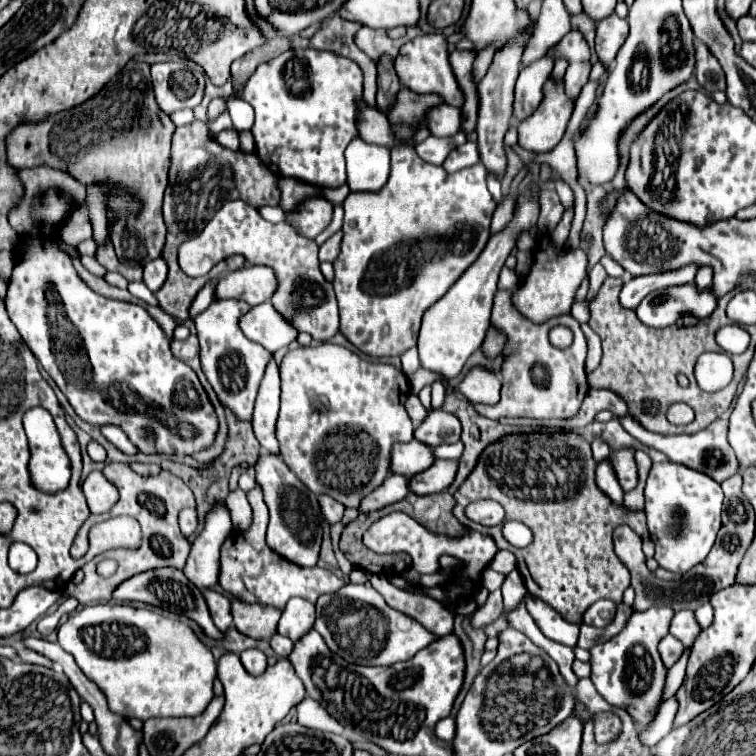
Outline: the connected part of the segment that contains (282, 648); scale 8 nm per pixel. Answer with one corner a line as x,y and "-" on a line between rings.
274,634
274,636
270,638
270,646
272,646
272,650
274,650
280,658
288,658
290,652
294,650
294,642
292,642
290,638
286,638
286,636
280,636
280,634

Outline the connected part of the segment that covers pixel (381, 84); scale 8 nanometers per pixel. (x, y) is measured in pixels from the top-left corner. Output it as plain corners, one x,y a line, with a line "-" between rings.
382,54
378,60
378,94
376,94
376,102
378,108
386,110
392,106
394,102
394,94
402,88
396,72
394,72
394,58
388,54

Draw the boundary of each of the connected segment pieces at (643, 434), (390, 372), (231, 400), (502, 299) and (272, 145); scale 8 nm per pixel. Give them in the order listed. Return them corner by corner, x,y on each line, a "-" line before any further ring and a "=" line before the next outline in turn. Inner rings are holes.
622,416
618,418
622,428
632,434
634,438
638,438
642,444
646,446
652,446
652,448
658,448
660,452
664,452
672,462
678,462
678,464
684,464
688,468
694,468
694,470
700,470
708,476
712,476
716,482
724,482
726,478
734,476
740,466
738,466
738,460
734,456
734,450
730,448
728,444
728,438
726,438
726,432
728,432
728,420
726,418
718,418
714,424
710,424
708,428
704,428
702,432
696,432
692,436
660,436
660,434
654,434
654,432
648,432
646,428
642,428
634,418
630,416
=
332,342
290,350
280,364
280,378
282,404
276,436
282,460
314,494
328,494
346,508
358,510
362,498
392,474
392,444
410,442
414,438
414,426
402,402
410,396
408,378
392,364
362,360
352,350
=
212,300
212,304
194,318
198,340
200,340
200,360
202,370
210,384
214,386
220,402
230,408
240,420
252,420
254,398
258,386
264,378
264,370
272,360
272,352
266,352
260,344
254,344
240,330
238,320
250,310
250,304
242,300
=
498,290
494,296
492,324
508,336
506,362
502,364
502,398
496,406
476,404
476,410
492,420
498,418
574,418
588,392
584,360
586,360
586,338
580,324
574,318
556,316
546,324
532,324
512,304
512,290
-
564,324
574,332
574,342
568,350
558,350
548,342
548,328
=
308,48
288,50
260,64
238,96
250,102
256,112
252,128
256,152
276,176
296,178
318,188
338,188
346,184
344,150
358,136
356,120
362,90
362,70
356,62

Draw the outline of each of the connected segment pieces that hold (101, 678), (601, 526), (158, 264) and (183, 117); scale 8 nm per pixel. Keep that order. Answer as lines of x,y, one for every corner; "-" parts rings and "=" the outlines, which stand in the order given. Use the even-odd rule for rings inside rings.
92,604
72,614
68,622
58,628
58,644
70,652
80,670
92,680
108,698
108,706
114,714
138,720
154,716
198,716
214,698
212,684
216,678
216,660
188,624
164,618
148,608
134,604
=
512,434
504,440
488,446
474,468
474,472
466,478
460,486
456,496
456,506
452,514
458,518
460,524
468,526
470,530
484,532
492,536
498,548
514,552
518,560
518,572
524,576
526,588
532,596
542,598
554,610
558,610
568,622
580,622
582,614
590,604
596,600
612,600
620,602
624,590
630,586
630,574
626,566
614,554
612,532
618,524
632,526
638,534
648,534
646,528
646,514
644,512
628,512
624,506
614,506
608,496
604,496
594,480
594,458
590,444
574,434
-
480,498
492,498
506,510
506,520
524,522
534,532
534,542
528,548
514,548
508,544
500,532
502,526
484,528
464,516
464,508
=
156,258
144,266
144,284
152,292
158,292
158,288
164,284
164,260
162,258
=
178,110
178,112
170,114
170,118
172,118
172,122
176,126
186,126
186,124
190,124
194,120
194,112
192,110

